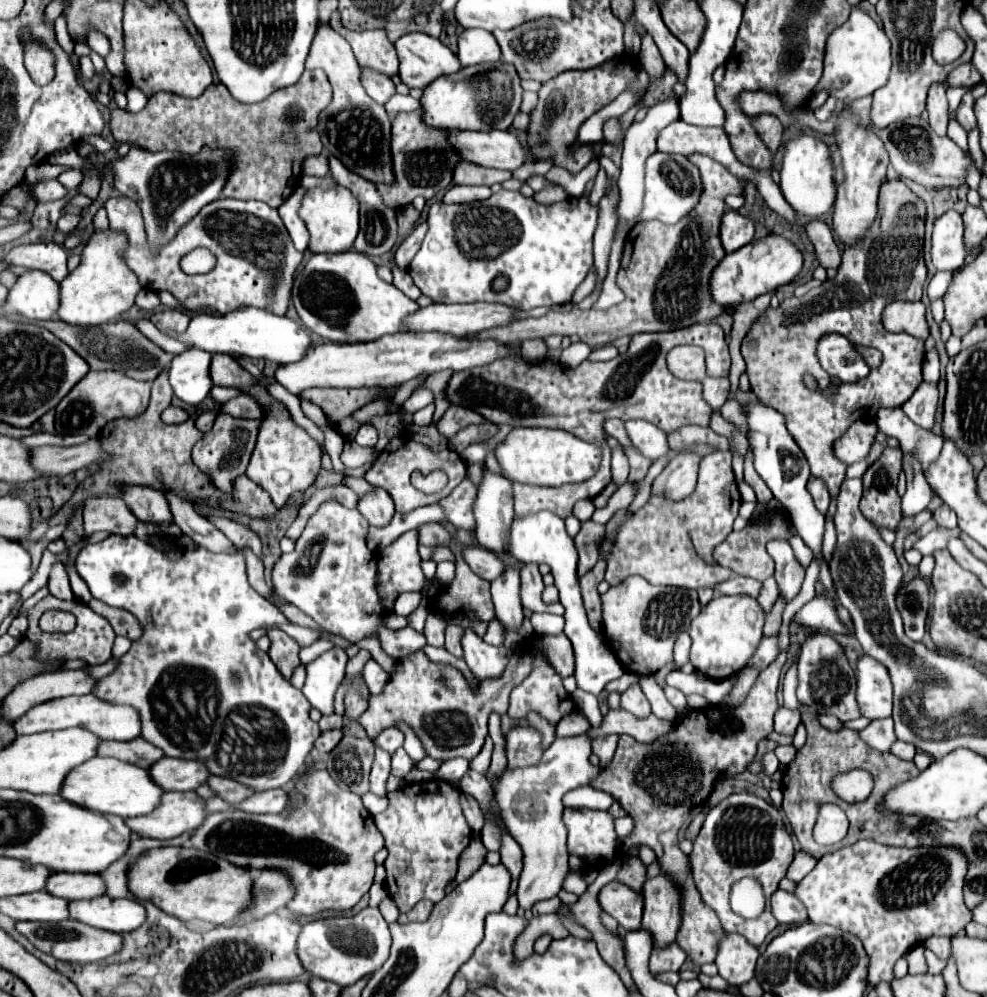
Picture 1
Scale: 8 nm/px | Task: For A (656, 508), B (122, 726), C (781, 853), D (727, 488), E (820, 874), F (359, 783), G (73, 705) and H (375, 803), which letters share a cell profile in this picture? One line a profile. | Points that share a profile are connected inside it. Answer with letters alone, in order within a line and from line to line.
A D
B G
C
E
F
H

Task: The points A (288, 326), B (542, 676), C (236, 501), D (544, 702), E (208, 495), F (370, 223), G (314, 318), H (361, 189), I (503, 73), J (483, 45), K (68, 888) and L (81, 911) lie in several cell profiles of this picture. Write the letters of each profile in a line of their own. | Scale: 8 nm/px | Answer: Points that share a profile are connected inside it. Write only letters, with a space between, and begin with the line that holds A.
A
B D
C E
F H
G
I
J
K
L

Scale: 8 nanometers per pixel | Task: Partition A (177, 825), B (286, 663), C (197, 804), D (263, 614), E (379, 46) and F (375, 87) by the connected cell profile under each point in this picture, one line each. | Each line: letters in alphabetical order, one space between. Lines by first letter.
A C
B
D
E
F

